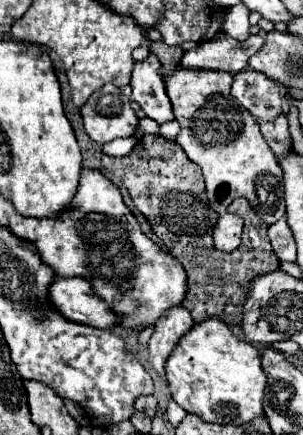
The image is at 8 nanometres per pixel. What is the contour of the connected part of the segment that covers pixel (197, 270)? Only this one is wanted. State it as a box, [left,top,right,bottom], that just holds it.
[103,135,279,327]

